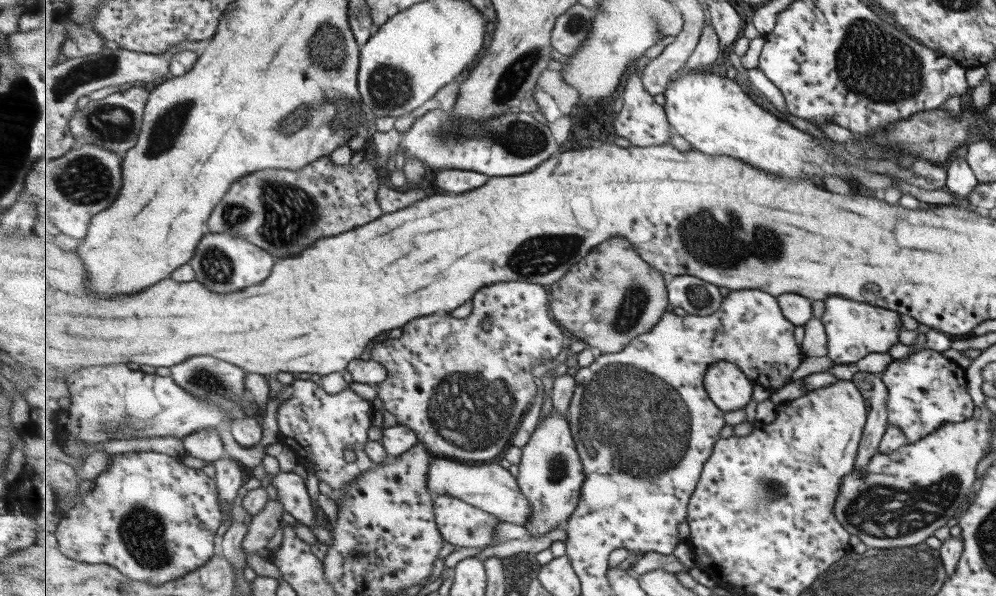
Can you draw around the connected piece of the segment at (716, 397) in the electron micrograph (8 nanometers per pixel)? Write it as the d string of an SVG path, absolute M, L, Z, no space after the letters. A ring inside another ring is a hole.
M721 360L705 376L707 392L725 413L745 408L753 398L754 383L737 364Z

